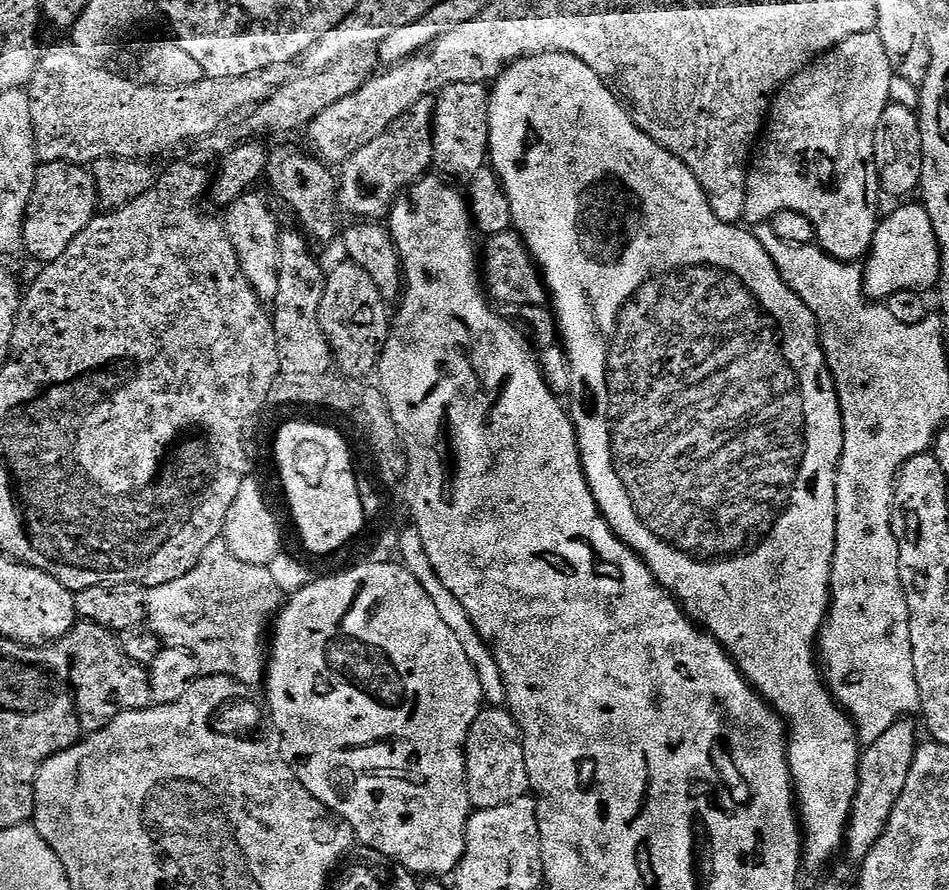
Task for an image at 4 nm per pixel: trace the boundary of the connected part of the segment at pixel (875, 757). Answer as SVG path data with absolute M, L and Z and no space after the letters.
M912 718L893 720L884 733L874 738L872 744L861 751L858 786L846 829L847 847L867 850L874 846L874 842L878 842L894 810L894 802L898 802L902 794L902 786L906 786L906 778L910 778L910 766L914 762L914 754L918 747L918 739L916 740L918 724L915 719L913 720Z

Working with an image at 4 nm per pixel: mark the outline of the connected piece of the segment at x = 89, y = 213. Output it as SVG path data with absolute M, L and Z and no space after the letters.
M41 163L36 170L36 181L32 197L28 203L28 212L24 215L24 238L22 247L40 260L41 265L54 262L66 254L66 246L82 234L82 230L97 215L96 187L91 171L79 164Z

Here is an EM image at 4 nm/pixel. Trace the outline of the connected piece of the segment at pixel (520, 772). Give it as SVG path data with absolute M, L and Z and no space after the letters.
M485 707L474 726L470 726L464 747L464 787L467 803L476 810L506 806L529 795L524 735L520 733L520 723L507 707Z

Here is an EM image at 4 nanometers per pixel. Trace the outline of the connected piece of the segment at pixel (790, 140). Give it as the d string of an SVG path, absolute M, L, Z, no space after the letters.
M875 30L854 34L850 38L846 38L846 42L842 42L838 47L822 53L807 68L801 68L797 76L787 80L780 87L780 91L776 93L776 99L772 102L770 119L766 124L767 131L763 133L762 139L759 141L758 151L755 153L748 170L744 220L747 223L750 222L749 225L755 226L771 221L772 216L782 210L798 210L798 214L806 214L806 218L810 218L810 222L816 231L816 244L823 248L828 255L836 260L845 262L863 261L867 257L869 250L872 249L872 239L876 233L876 225L878 223L876 211L880 208L880 200L882 201L880 175L876 172L870 145L872 143L872 135L876 133L878 118L882 118L882 110L886 110L886 106L893 99L892 84L894 85L894 77L892 75L892 67L890 66L890 58L886 58L886 49L882 46L882 38L878 38Z

